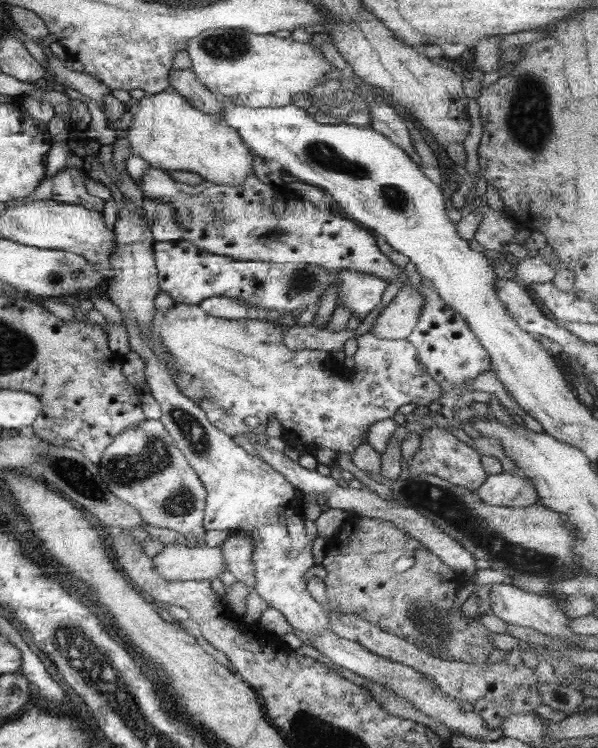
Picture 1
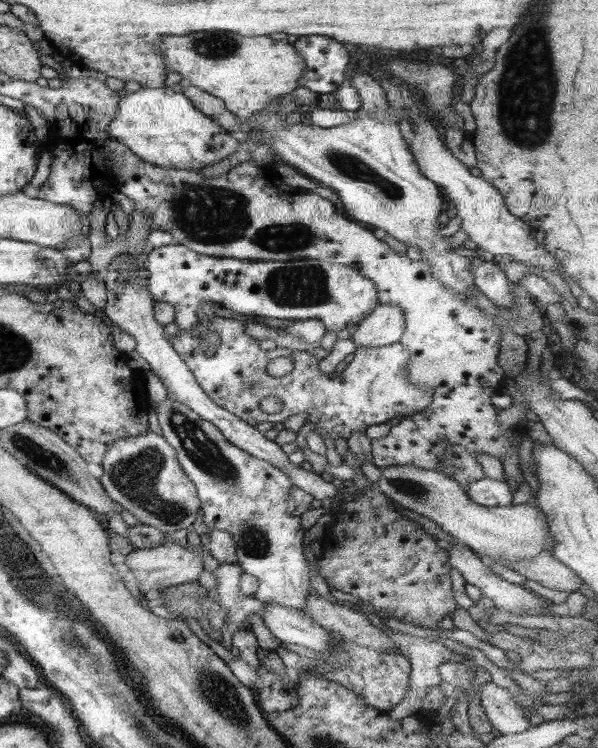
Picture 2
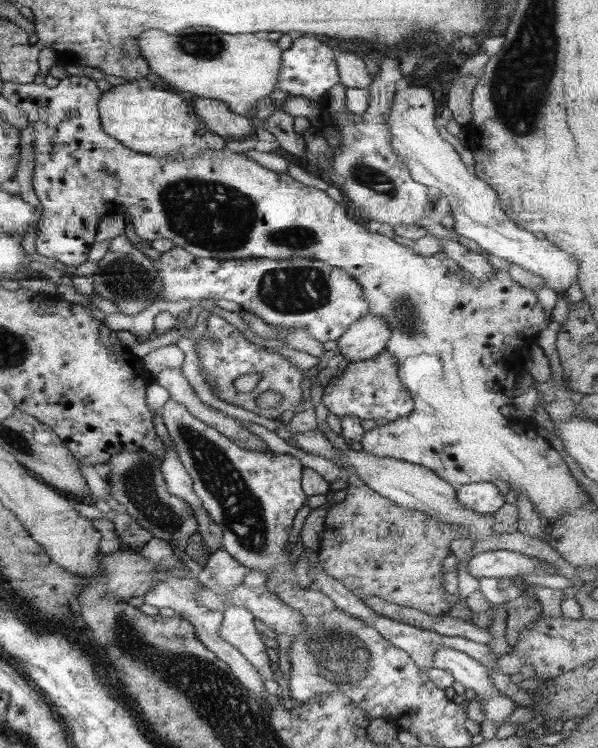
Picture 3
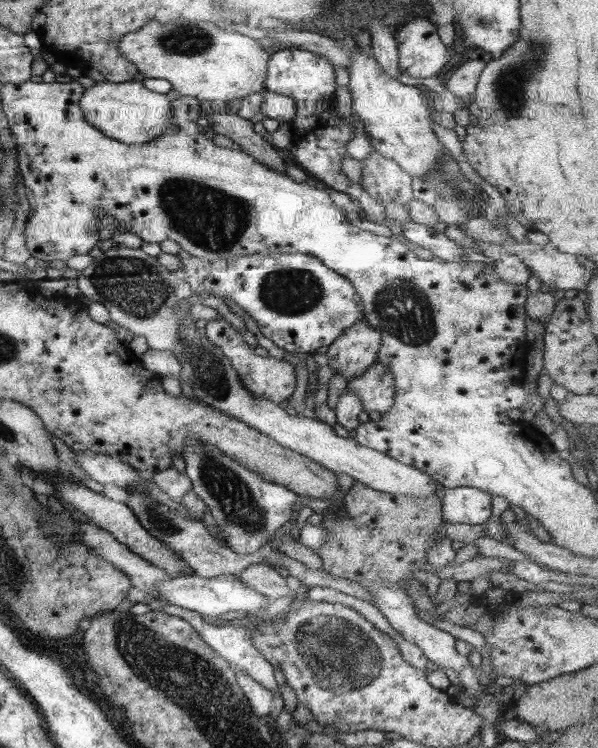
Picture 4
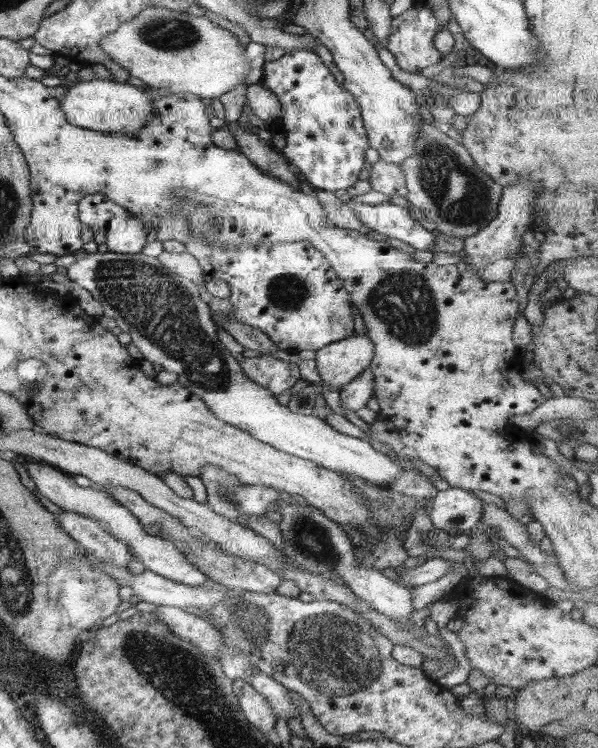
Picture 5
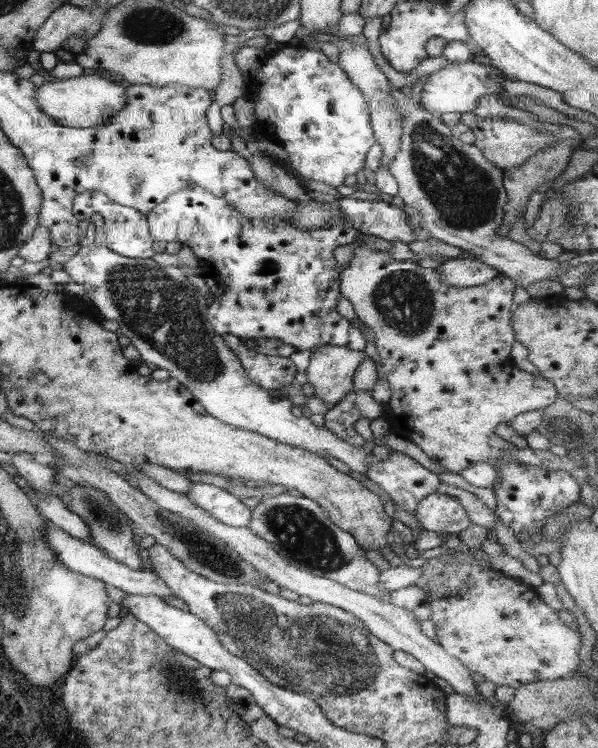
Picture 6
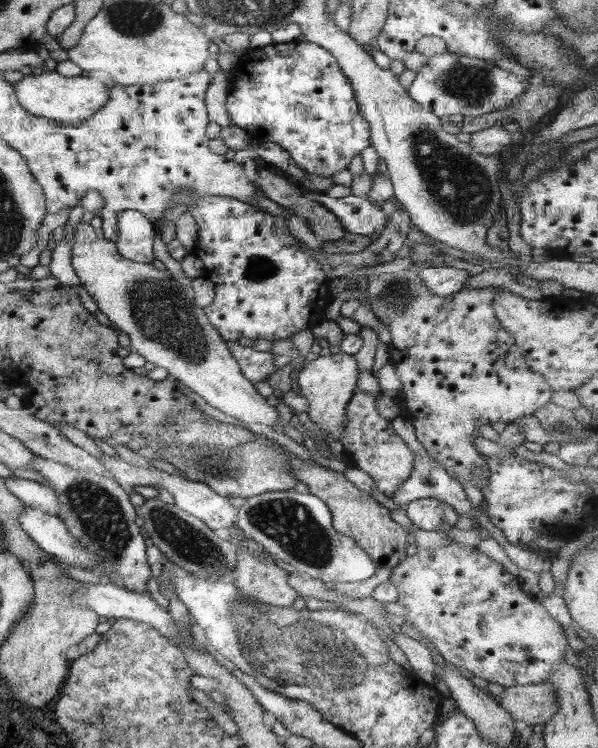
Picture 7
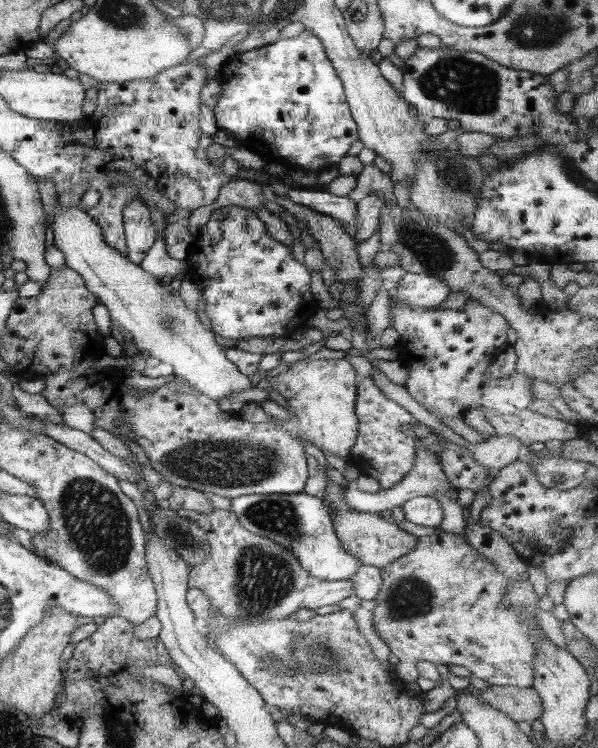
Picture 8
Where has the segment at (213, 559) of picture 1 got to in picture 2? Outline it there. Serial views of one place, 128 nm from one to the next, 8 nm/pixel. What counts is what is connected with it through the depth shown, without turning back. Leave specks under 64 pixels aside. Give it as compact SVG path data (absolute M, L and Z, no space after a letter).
M170 537L154 548L134 548L134 551L126 555L125 564L138 580L143 594L198 581L198 576L204 572L204 562L198 550L186 549Z

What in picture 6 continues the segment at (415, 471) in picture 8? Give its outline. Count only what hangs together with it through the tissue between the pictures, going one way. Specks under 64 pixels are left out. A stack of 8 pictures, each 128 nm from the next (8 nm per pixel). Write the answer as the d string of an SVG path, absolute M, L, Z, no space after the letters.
M441 482L437 491L455 496L467 510L468 516L473 523L492 530L497 520L499 520L499 516L496 516L496 512L492 512L492 510L472 492L463 490L460 487L444 484L443 482Z

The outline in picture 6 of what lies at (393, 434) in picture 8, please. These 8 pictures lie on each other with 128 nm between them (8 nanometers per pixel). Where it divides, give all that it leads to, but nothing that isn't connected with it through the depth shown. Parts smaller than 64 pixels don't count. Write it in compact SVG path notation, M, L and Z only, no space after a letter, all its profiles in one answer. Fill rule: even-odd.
M345 399L330 407L325 414L325 425L341 439L356 448L362 448L364 438L354 429L354 423L363 416L354 403L353 400ZM390 452L388 460L377 460L375 456L368 457L370 469L366 472L366 476L378 484L384 492L387 492L396 506L403 508L408 514L416 515L416 507L419 502L426 498L429 494L435 493L441 485L438 474L428 471L424 466L421 466L400 452Z

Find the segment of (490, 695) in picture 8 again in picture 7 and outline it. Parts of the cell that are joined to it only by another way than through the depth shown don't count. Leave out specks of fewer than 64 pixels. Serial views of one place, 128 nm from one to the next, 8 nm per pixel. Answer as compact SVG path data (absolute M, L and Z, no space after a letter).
M548 683L516 685L506 688L497 697L498 702L512 715L514 720L528 724L544 725L557 711L557 688Z

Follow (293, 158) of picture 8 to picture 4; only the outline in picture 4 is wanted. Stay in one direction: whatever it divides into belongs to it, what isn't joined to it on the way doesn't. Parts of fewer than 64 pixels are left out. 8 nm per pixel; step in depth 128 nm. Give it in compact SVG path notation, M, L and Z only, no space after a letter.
M297 48L280 49L269 58L265 88L274 94L294 98L297 102L290 147L295 163L324 189L346 192L353 183L341 170L342 156L349 156L346 143L353 137L354 129L352 116L340 118L332 105L332 96L337 89L335 78L334 65L318 53Z

